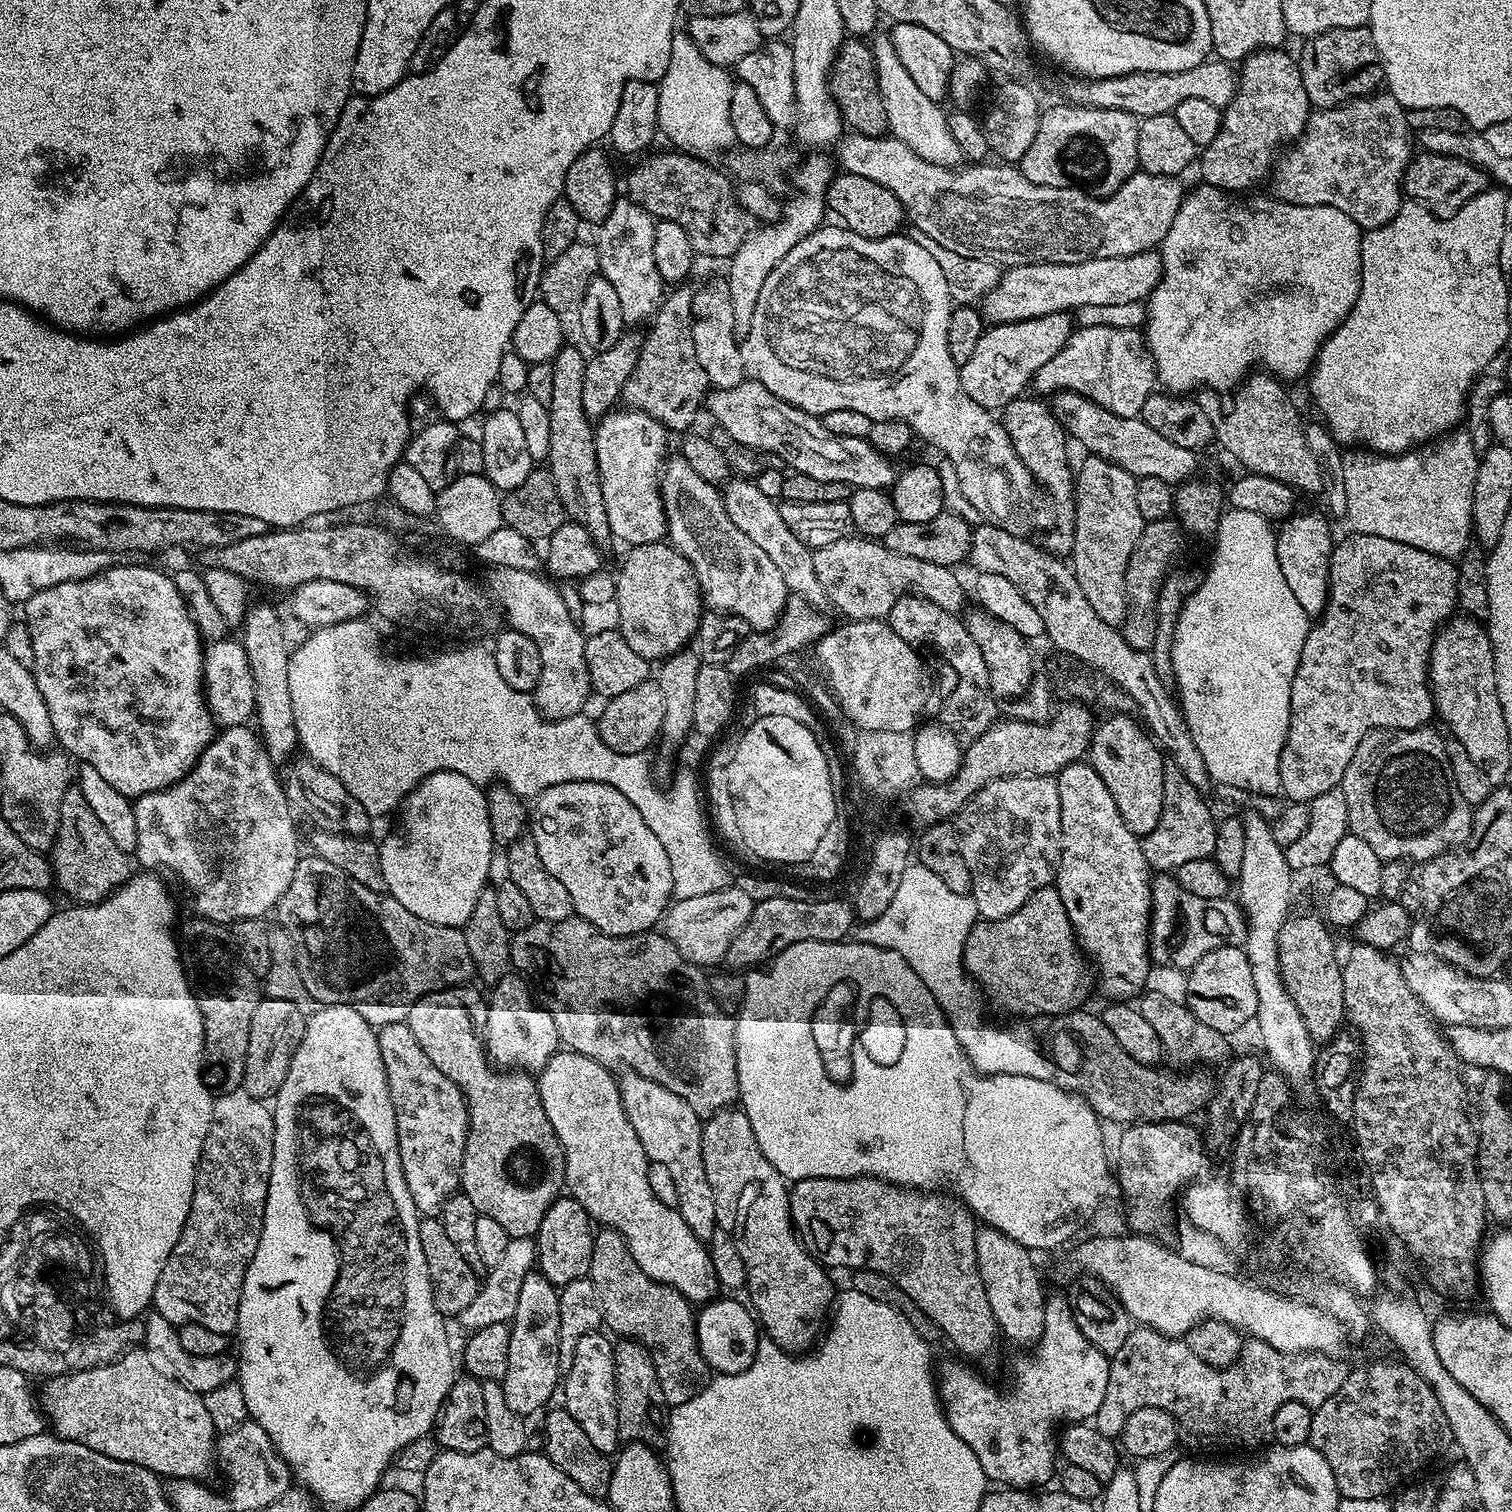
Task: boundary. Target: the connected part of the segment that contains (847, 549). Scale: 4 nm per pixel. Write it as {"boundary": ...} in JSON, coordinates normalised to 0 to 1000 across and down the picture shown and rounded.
{"boundary":[[[566,353],[558,354],[554,358],[549,358],[549,361],[539,363],[537,371],[543,392],[546,395],[548,394],[551,401],[556,403],[558,409],[563,411],[584,411],[595,395],[603,392],[630,406],[634,405],[634,402],[638,399],[638,389],[635,387],[635,384],[632,381],[630,376],[620,374],[618,372],[610,372],[607,369],[597,368],[585,362],[584,359],[577,356],[569,356]]]}

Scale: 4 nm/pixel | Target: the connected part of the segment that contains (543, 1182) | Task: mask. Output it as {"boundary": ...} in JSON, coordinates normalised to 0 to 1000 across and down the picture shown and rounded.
{"boundary":[[[302,652],[300,653],[294,653],[291,656],[286,656],[284,659],[280,659],[277,661],[276,663],[274,664],[274,666],[271,669],[270,669],[270,671],[269,673],[269,677],[270,678],[270,681],[272,682],[274,684],[274,687],[276,687],[276,692],[279,692],[279,694],[282,697],[282,700],[284,700],[284,702],[287,702],[287,705],[290,705],[290,708],[292,708],[292,710],[295,710],[297,713],[299,714],[300,716],[302,717],[304,720],[307,722],[307,727],[310,728],[310,755],[308,755],[308,758],[307,759],[307,767],[304,769],[304,776],[306,778],[306,787],[306,788],[311,792],[311,795],[313,795],[313,798],[315,798],[315,802],[318,804],[323,804],[324,806],[327,806],[327,808],[329,808],[329,811],[332,811],[335,813],[337,818],[339,819],[349,819],[349,817],[354,815],[355,813],[357,812],[357,809],[358,808],[358,806],[361,803],[361,800],[364,800],[364,798],[367,795],[367,794],[370,794],[372,789],[374,788],[374,784],[373,782],[373,761],[372,761],[372,758],[369,754],[369,750],[366,749],[366,745],[364,745],[364,739],[361,739],[361,734],[358,731],[358,729],[357,728],[357,721],[354,714],[352,714],[349,712],[349,708],[343,708],[345,709],[325,709],[326,704],[324,703],[323,699],[321,698],[321,681],[323,679],[323,664],[321,663],[321,659],[320,661],[317,659],[317,656],[315,653],[310,653],[312,652]]]}

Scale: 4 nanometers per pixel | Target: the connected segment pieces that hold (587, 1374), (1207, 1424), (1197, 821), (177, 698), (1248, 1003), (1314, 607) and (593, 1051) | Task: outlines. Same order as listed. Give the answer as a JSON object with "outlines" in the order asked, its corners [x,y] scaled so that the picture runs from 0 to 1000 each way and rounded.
{"outlines":[[[[399,880],[388,882],[388,885],[380,890],[380,901],[377,906],[372,910],[372,930],[385,943],[385,946],[390,950],[390,954],[401,962],[405,962],[411,957],[411,950],[409,943],[409,930],[407,929],[407,912],[406,911],[406,889]]],[[[751,877],[742,888],[741,892],[734,897],[731,925],[729,925],[729,930],[726,930],[724,943],[729,950],[738,951],[740,950],[745,938],[750,935],[750,933],[765,931],[771,933],[771,935],[776,937],[782,946],[784,944],[796,952],[802,952],[804,955],[823,955],[828,958],[841,950],[843,935],[845,930],[848,930],[848,927],[861,927],[870,933],[886,919],[890,908],[886,907],[878,899],[880,899],[876,896],[843,894],[839,889],[825,888],[820,900],[807,904],[800,902],[796,897],[791,896],[782,886],[773,885],[764,878]]],[[[771,505],[769,541],[766,541],[766,546],[763,546],[763,549],[761,549],[761,552],[755,554],[754,557],[760,575],[767,578],[772,578],[784,570],[801,567],[806,542],[805,540],[802,540],[798,530],[794,526],[796,526],[794,522],[789,520],[787,515],[784,515],[784,512],[782,512],[782,509],[779,509],[778,505]]],[[[80,372],[77,375],[70,376],[56,384],[41,385],[38,388],[33,388],[25,393],[22,393],[15,400],[16,407],[20,419],[20,425],[22,427],[22,442],[24,453],[30,464],[30,470],[33,470],[35,487],[39,491],[46,501],[59,505],[78,525],[89,528],[112,521],[113,519],[118,519],[124,513],[126,509],[131,504],[131,501],[136,497],[143,487],[142,474],[140,473],[136,462],[135,454],[135,432],[136,427],[132,427],[134,419],[130,414],[128,405],[126,404],[125,397],[123,396],[116,383],[103,376],[95,376],[93,373]]],[[[806,627],[798,631],[785,644],[786,661],[784,666],[798,679],[810,684],[817,683],[823,677],[827,675],[831,671],[832,657],[829,655],[829,644],[827,644],[827,636],[822,627]]],[[[859,339],[851,342],[846,347],[843,353],[844,368],[848,374],[848,382],[851,382],[851,388],[853,388],[856,396],[858,396],[858,401],[864,403],[866,409],[870,409],[878,399],[878,380],[882,356],[878,345],[872,339]]],[[[379,604],[376,608],[372,610],[361,610],[360,608],[354,608],[346,614],[345,616],[341,617],[337,622],[337,627],[340,630],[340,638],[341,638],[345,644],[350,644],[353,643],[354,646],[360,646],[360,653],[362,655],[362,659],[365,661],[364,669],[366,673],[366,679],[369,679],[371,691],[374,694],[382,696],[386,698],[390,698],[396,702],[399,702],[399,690],[397,688],[397,677],[399,679],[399,685],[402,687],[402,693],[406,698],[410,698],[410,701],[417,708],[421,709],[423,712],[430,713],[435,716],[439,720],[442,720],[446,725],[453,728],[454,730],[458,731],[461,735],[464,737],[470,736],[472,734],[476,734],[479,732],[480,728],[478,728],[479,720],[484,720],[485,712],[487,711],[487,676],[482,670],[477,669],[474,666],[474,663],[471,660],[471,657],[468,655],[468,648],[465,646],[464,641],[458,638],[448,629],[441,619],[434,615],[423,616],[419,619],[402,619],[399,616],[396,616],[392,611],[384,608],[383,606]]]]}

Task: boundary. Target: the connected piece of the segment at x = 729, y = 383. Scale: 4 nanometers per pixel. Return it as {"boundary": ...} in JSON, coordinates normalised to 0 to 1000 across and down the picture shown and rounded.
{"boundary":[[[478,185],[471,185],[458,192],[458,223],[462,239],[474,257],[484,257],[493,251],[493,238],[489,236],[491,228],[485,216],[485,202],[483,202],[481,189]]]}

